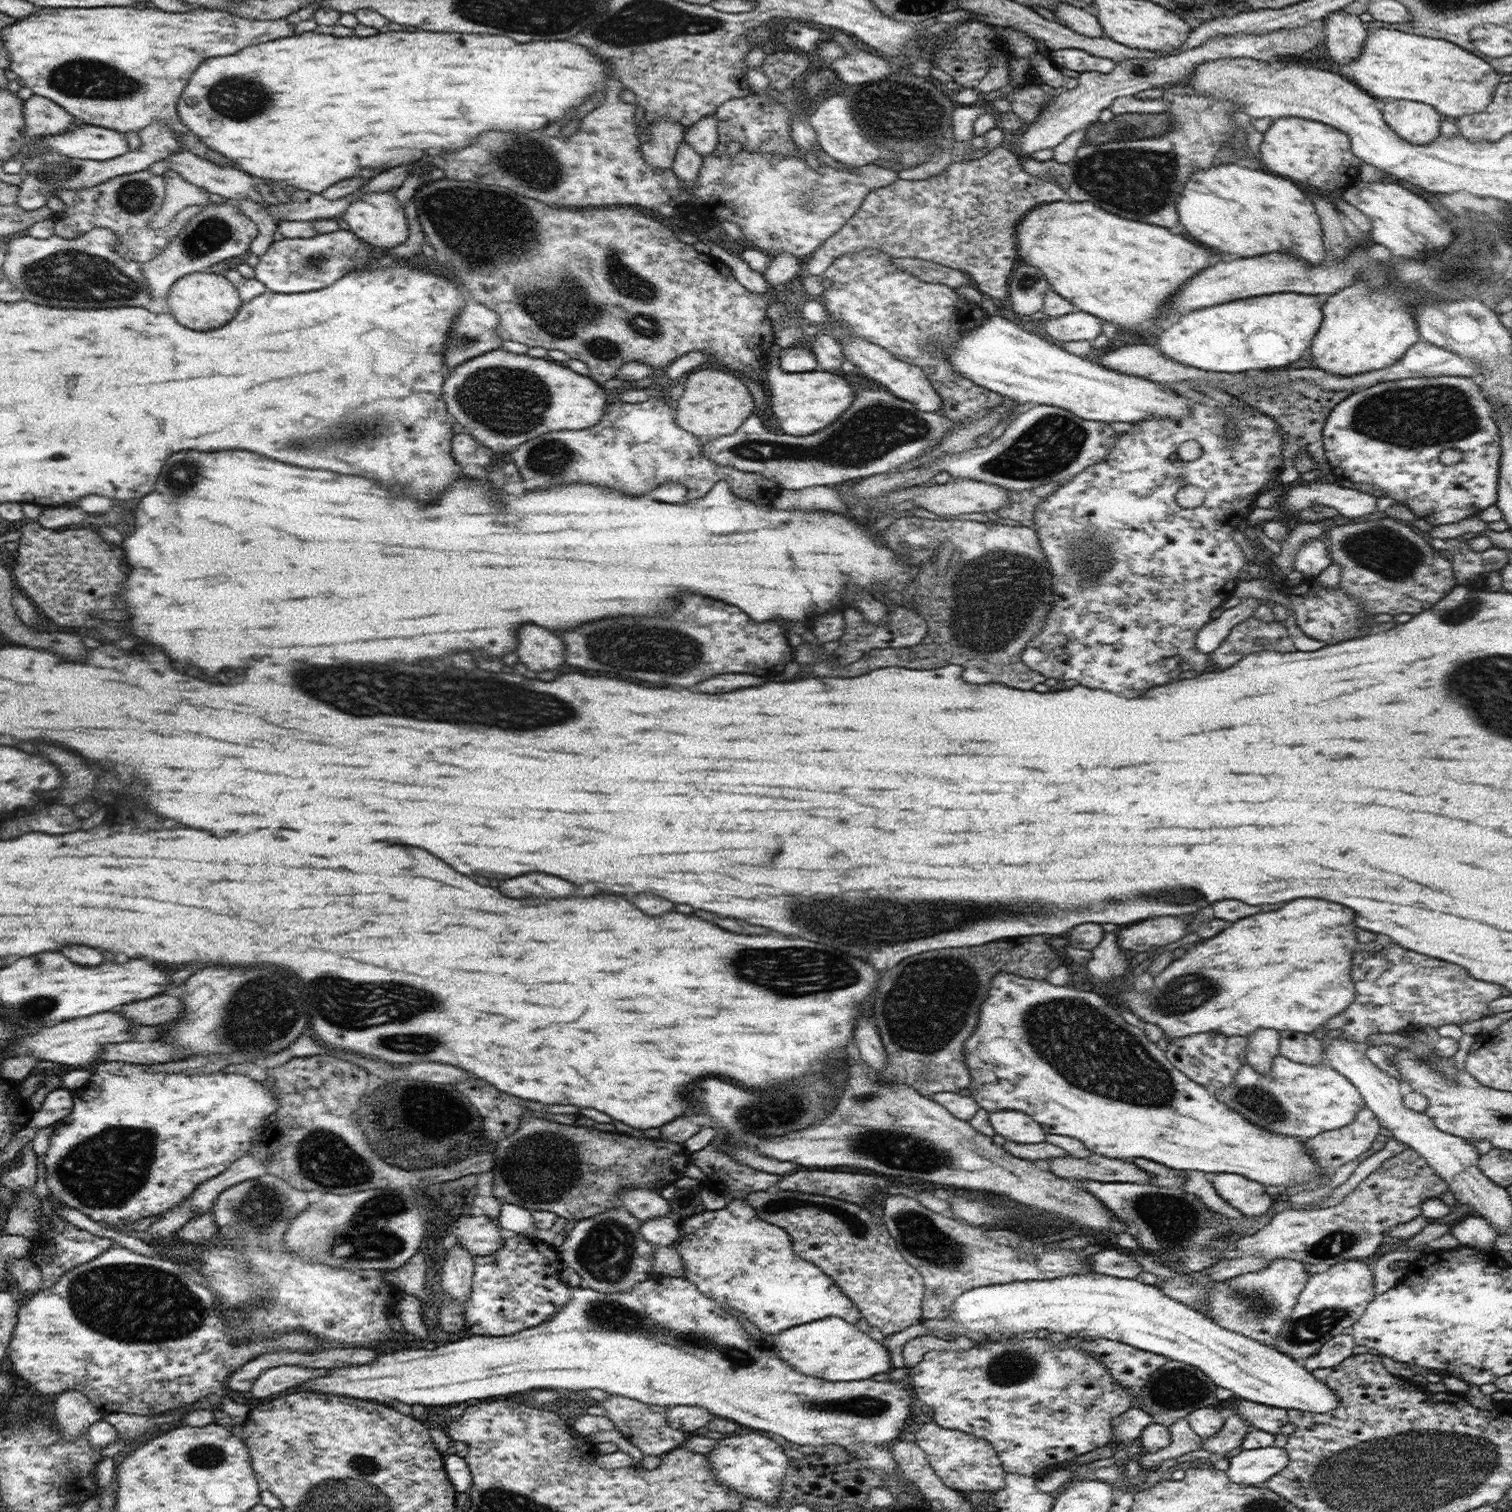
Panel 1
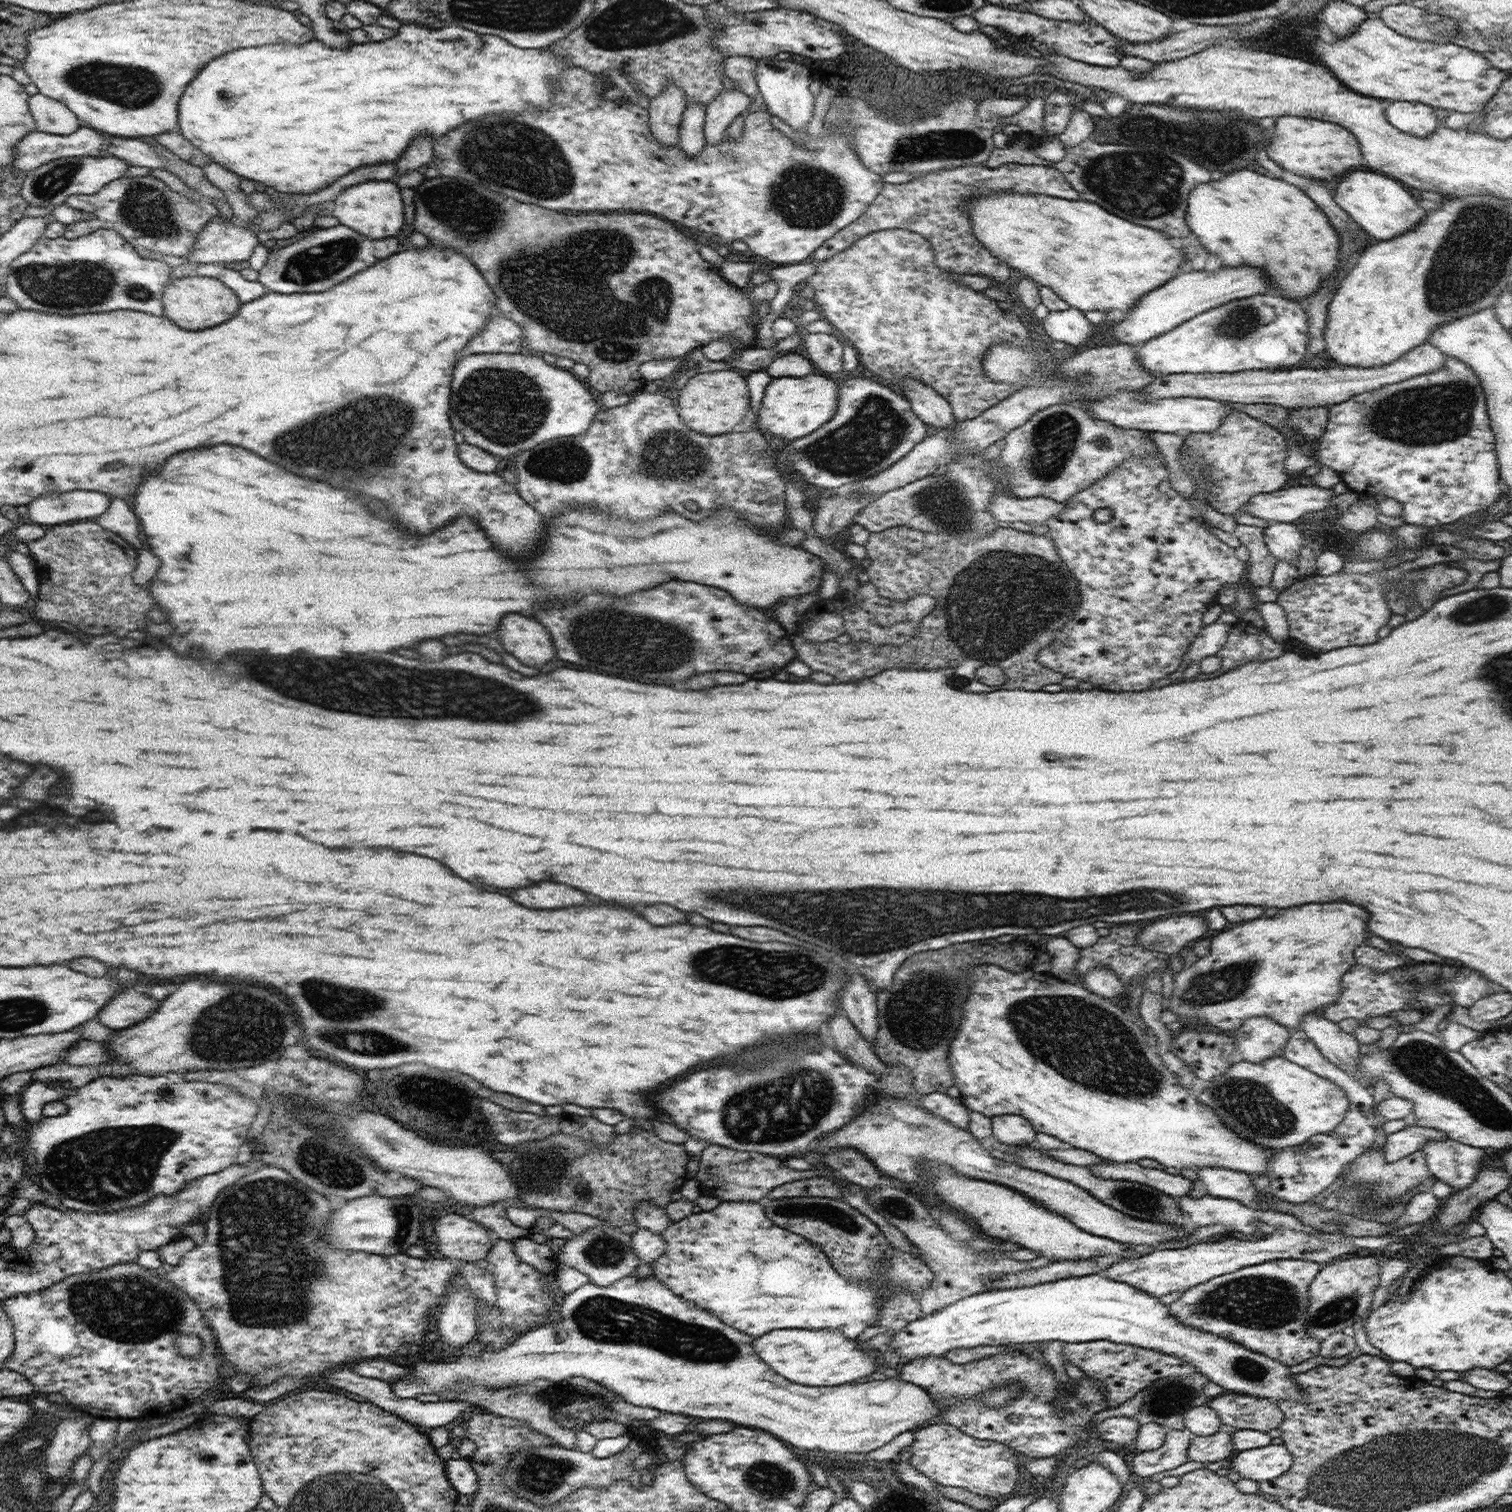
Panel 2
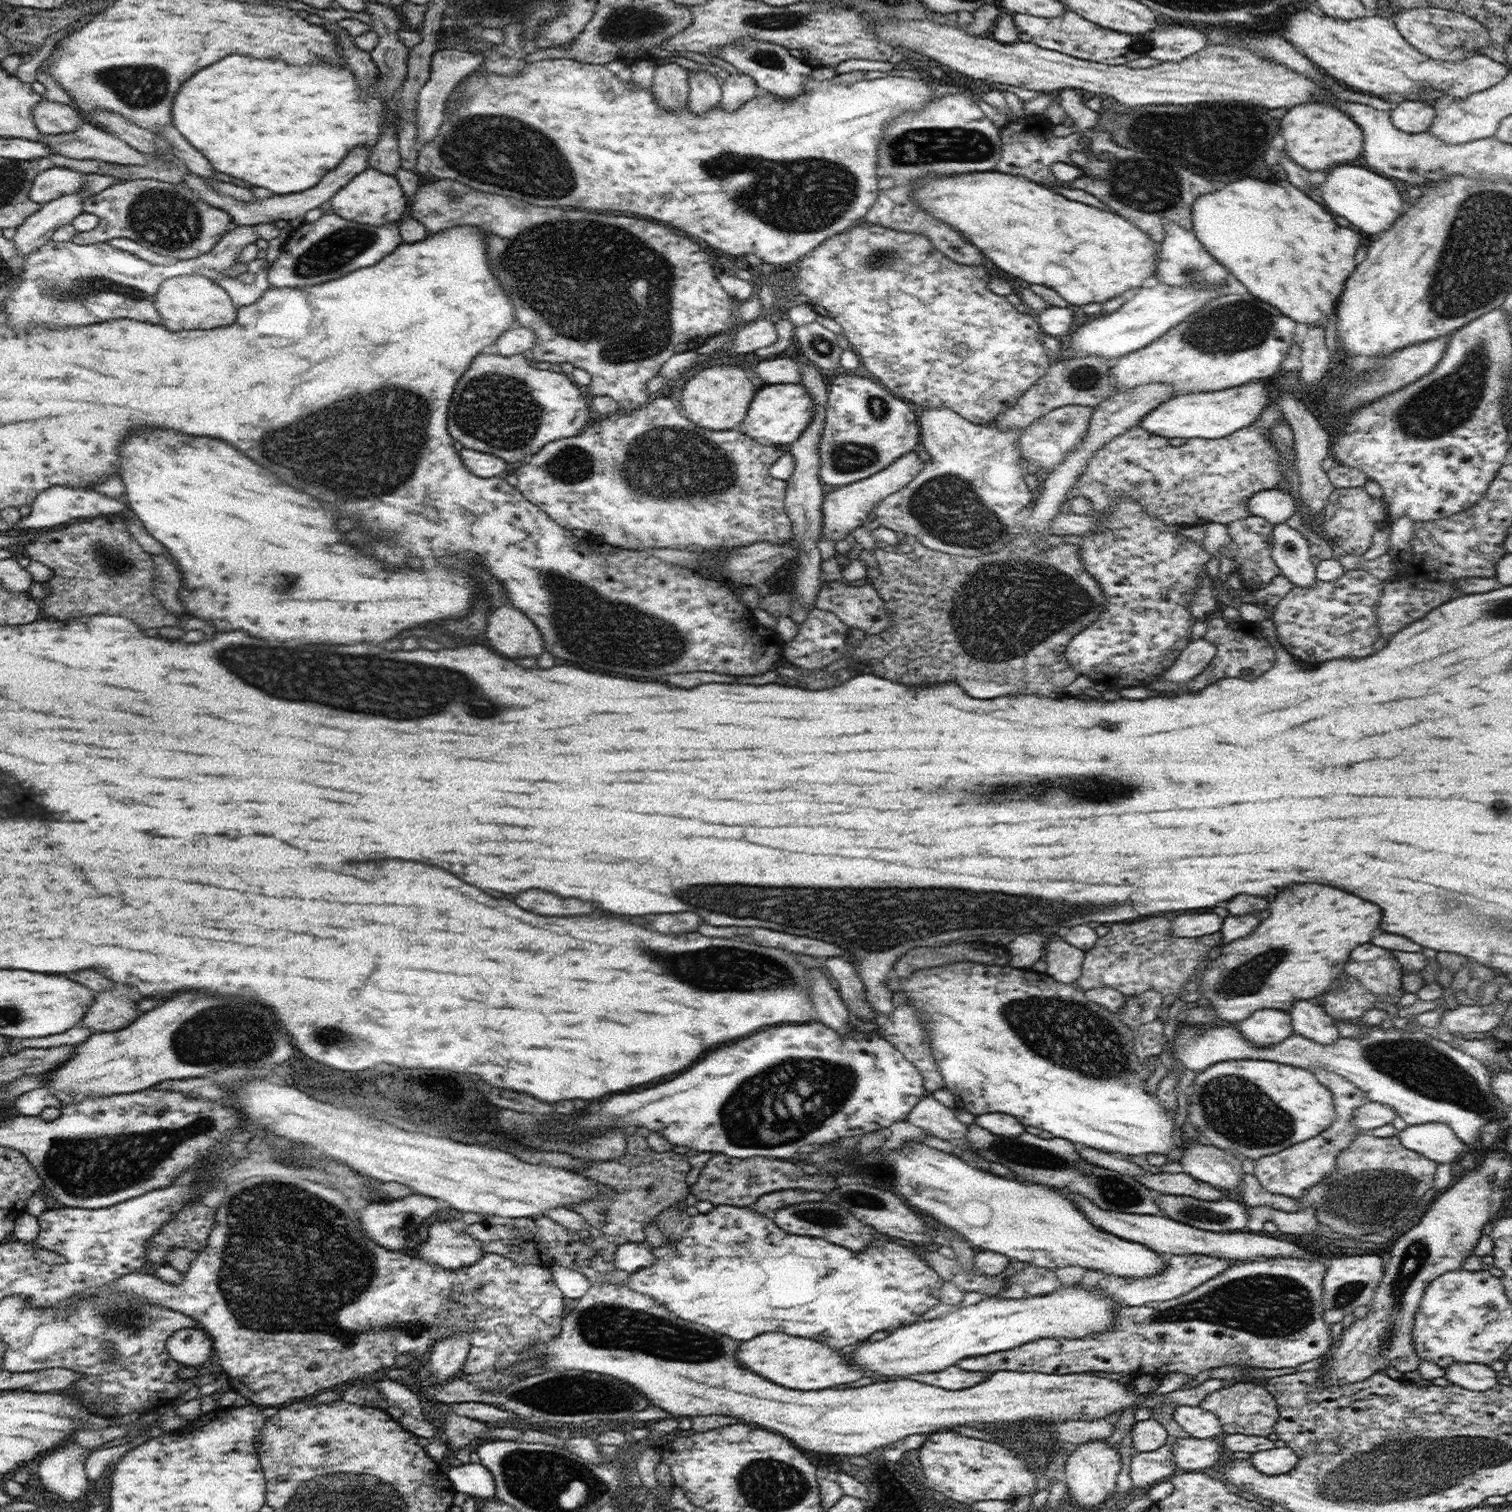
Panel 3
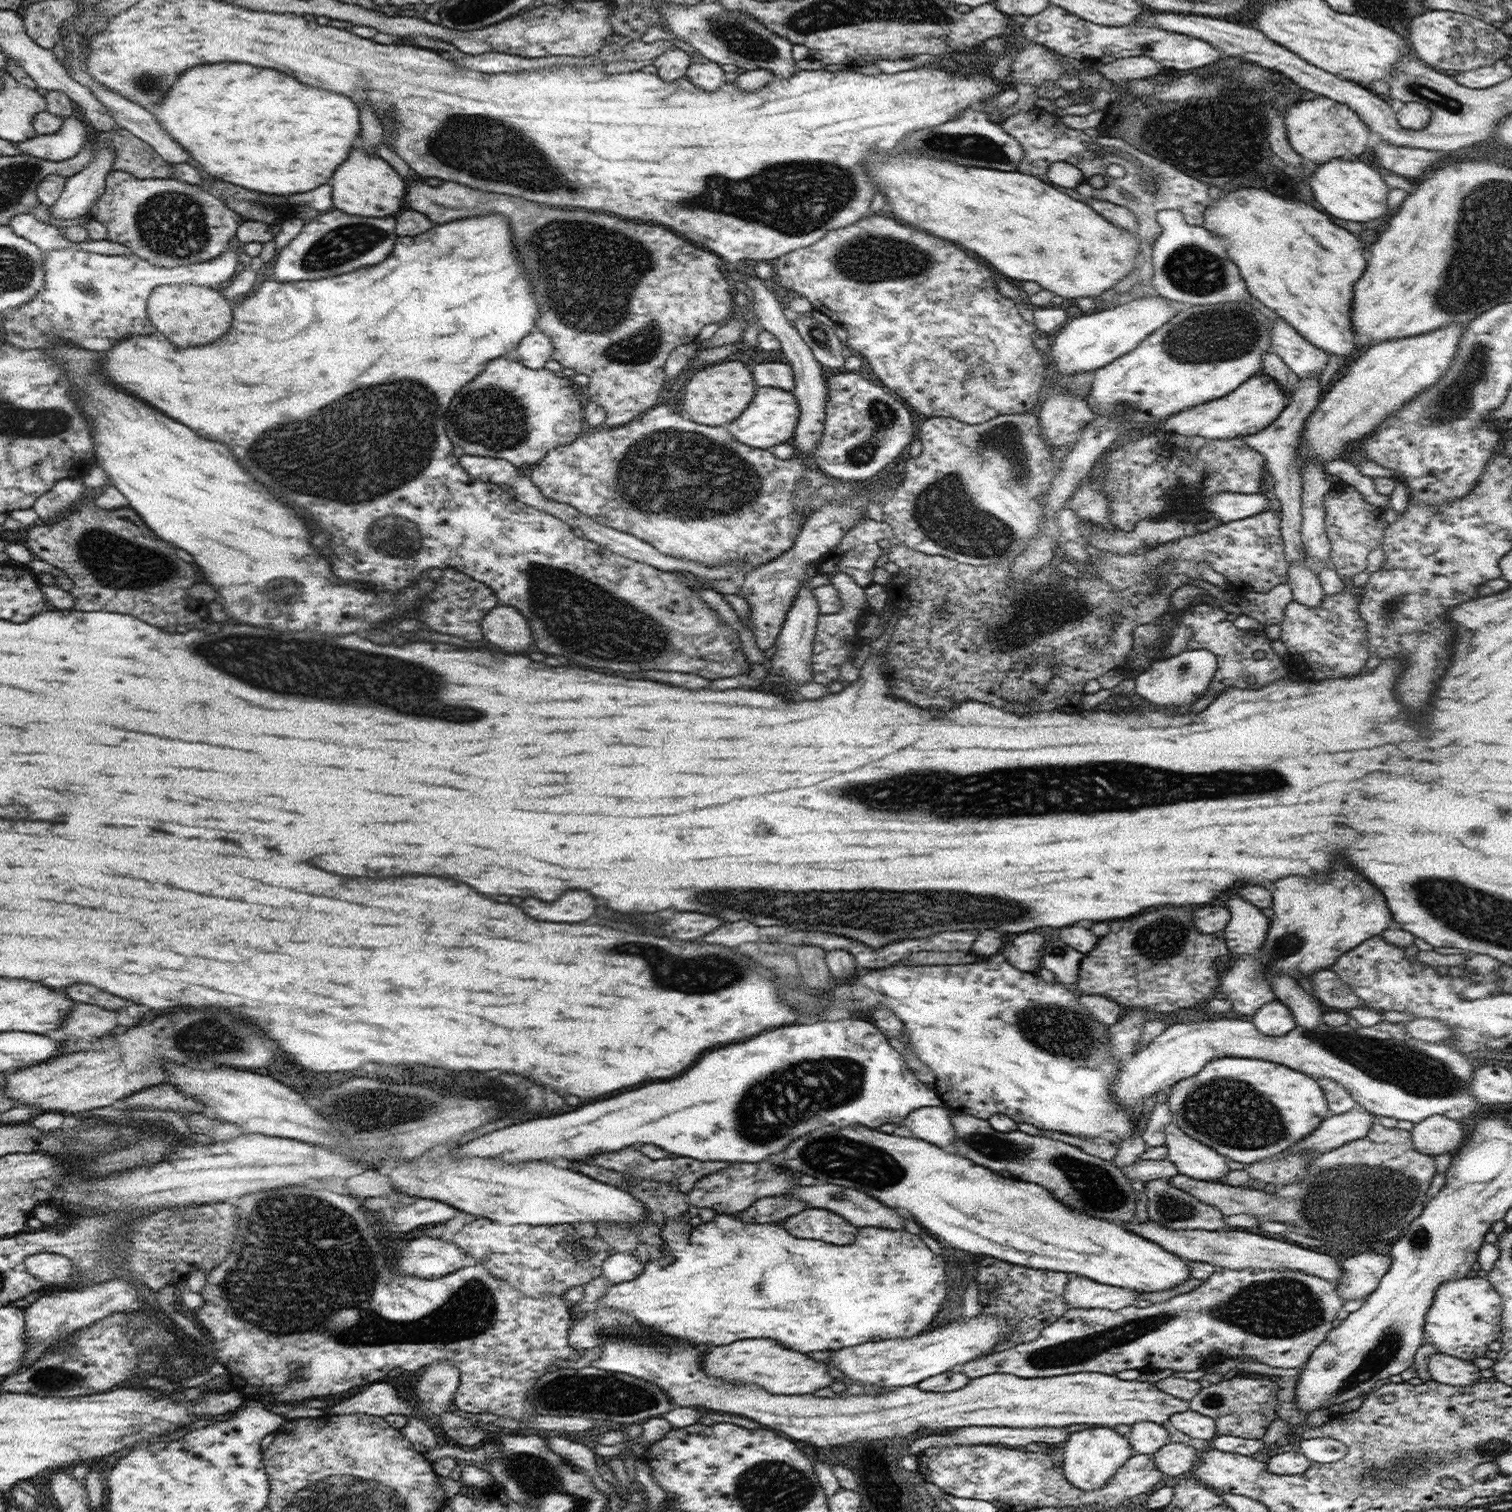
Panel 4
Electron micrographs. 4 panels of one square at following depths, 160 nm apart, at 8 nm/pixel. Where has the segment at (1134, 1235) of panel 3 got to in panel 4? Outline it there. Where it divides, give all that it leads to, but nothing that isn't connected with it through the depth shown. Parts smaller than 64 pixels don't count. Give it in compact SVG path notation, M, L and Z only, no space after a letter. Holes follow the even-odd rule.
M1153 1220L1138 1222L1119 1222L1129 1231L1135 1232L1145 1239L1159 1244L1162 1248L1176 1256L1188 1260L1197 1260L1213 1264L1216 1267L1242 1270L1244 1268L1262 1270L1298 1270L1313 1274L1318 1278L1329 1280L1332 1285L1338 1285L1342 1277L1340 1259L1321 1253L1318 1249L1300 1246L1294 1242L1282 1241L1264 1234L1259 1235L1245 1231L1242 1228L1220 1229L1217 1231L1203 1230L1170 1230L1160 1226Z

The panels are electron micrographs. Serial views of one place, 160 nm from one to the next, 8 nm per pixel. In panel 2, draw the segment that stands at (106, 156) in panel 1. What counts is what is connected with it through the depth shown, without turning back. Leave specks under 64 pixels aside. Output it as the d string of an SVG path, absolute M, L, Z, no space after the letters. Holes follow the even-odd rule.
M85 124L68 136L32 131L16 144L15 165L21 171L28 172L62 157L104 156L106 135L107 133L89 128Z

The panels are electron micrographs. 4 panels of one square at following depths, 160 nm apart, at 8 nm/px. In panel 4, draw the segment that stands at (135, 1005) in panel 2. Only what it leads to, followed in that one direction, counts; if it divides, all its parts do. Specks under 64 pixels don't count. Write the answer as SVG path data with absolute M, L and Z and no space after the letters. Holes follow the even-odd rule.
M76 1002L76 1006L72 1006L72 1010L66 1016L62 1030L72 1038L94 1042L94 1038L102 1038L114 1026L116 1012Z

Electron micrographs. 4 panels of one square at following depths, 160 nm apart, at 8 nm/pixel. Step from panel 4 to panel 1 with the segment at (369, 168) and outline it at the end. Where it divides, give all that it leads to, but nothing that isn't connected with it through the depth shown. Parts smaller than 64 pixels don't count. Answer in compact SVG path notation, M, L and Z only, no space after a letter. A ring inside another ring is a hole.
M392 192L362 194L362 196L352 200L340 218L349 224L349 230L359 239L382 250L396 248L409 235L405 207L399 203L399 200Z

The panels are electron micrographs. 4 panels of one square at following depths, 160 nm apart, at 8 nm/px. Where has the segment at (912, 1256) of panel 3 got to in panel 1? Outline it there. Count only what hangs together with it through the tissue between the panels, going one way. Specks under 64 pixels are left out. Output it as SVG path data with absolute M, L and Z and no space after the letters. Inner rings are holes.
M733 1199L720 1210L694 1212L685 1217L679 1224L677 1239L671 1246L681 1256L684 1268L682 1277L693 1282L704 1297L720 1306L734 1308L765 1334L777 1335L790 1327L828 1316L843 1318L850 1324L860 1320L859 1308L840 1292L838 1285L816 1264L796 1256L790 1235L783 1228L762 1220L754 1207L744 1199Z

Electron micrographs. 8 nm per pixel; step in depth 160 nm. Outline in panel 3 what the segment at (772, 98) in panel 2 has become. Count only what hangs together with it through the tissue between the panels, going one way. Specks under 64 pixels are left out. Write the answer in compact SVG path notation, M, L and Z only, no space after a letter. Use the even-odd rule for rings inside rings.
M738 39L736 42L725 44L720 52L720 58L736 67L738 71L750 76L762 92L772 93L781 99L790 99L801 93L806 80L812 79L812 71L803 58L794 58L788 48L779 44L772 44L763 40Z

